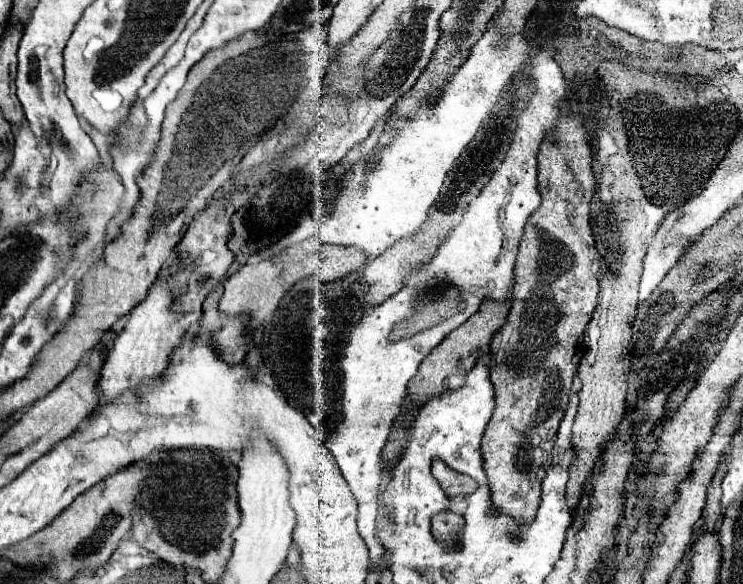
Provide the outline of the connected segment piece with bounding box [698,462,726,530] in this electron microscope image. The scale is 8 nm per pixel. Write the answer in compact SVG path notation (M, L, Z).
M724 462L718 466L716 470L716 476L712 480L712 486L708 488L708 502L704 506L704 518L702 522L698 524L698 528L706 528L706 530L718 530L718 520L720 520L720 496L722 496L722 490L720 490L720 480L722 480L722 472L726 470Z

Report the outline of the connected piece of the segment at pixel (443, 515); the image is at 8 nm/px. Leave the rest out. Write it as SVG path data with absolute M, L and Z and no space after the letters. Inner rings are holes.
M440 512L432 518L432 534L449 546L457 542L457 534L464 528L464 518L454 512Z

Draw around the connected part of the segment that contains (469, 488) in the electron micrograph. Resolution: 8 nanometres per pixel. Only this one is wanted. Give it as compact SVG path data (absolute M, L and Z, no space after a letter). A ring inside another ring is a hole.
M434 460L432 462L432 474L440 482L442 490L448 496L458 496L458 494L464 494L466 496L466 494L472 494L476 490L476 480L472 480L466 474L454 472L442 460Z

